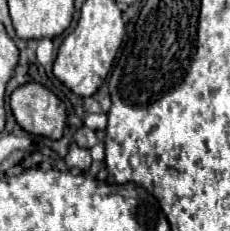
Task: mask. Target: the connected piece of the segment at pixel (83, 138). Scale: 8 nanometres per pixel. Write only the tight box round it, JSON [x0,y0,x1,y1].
[73,126,99,148]

